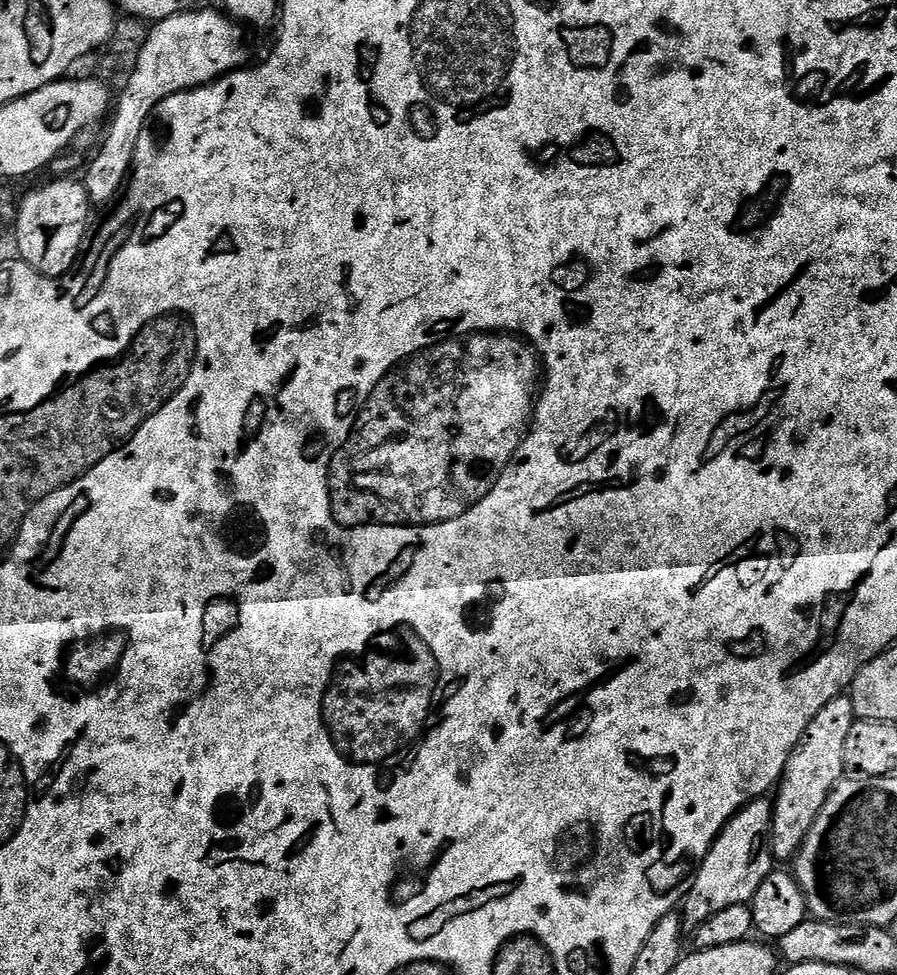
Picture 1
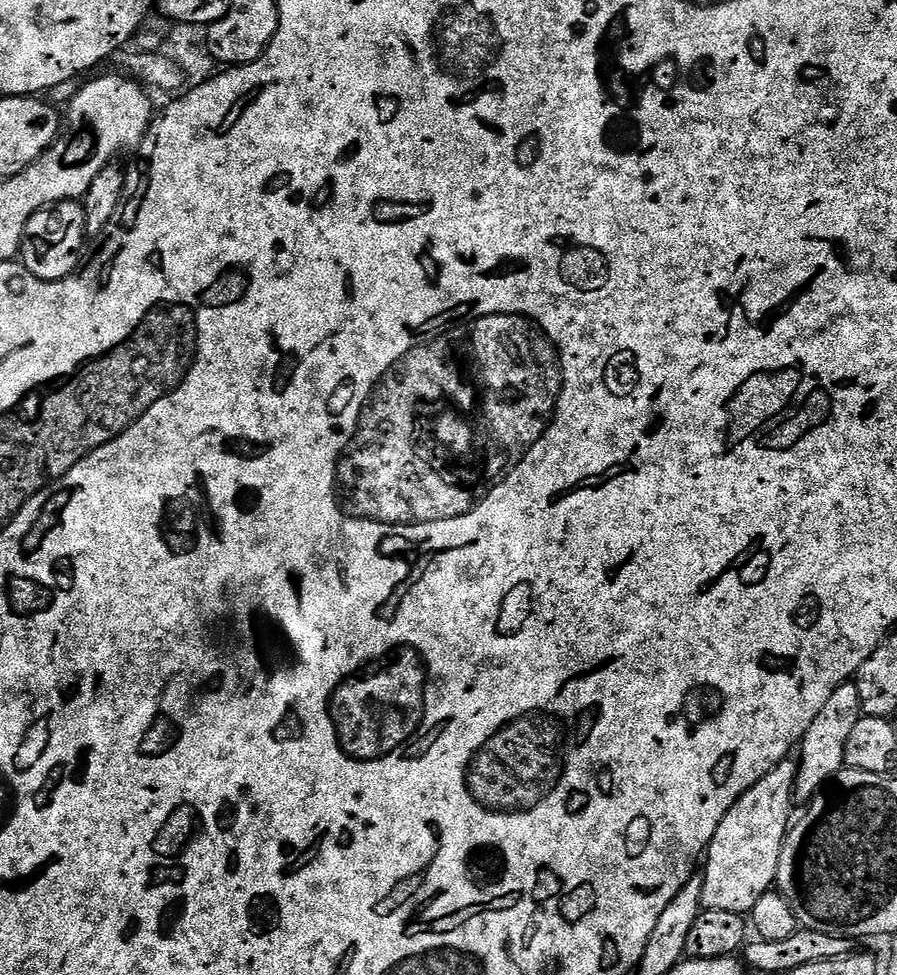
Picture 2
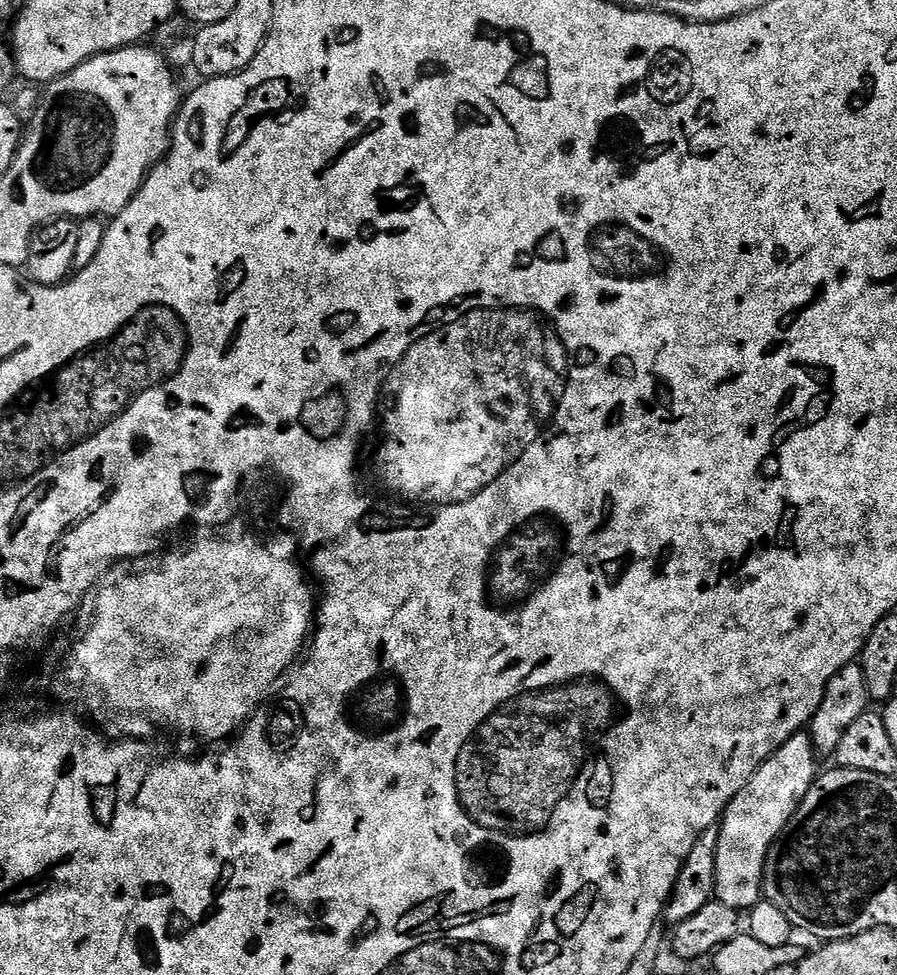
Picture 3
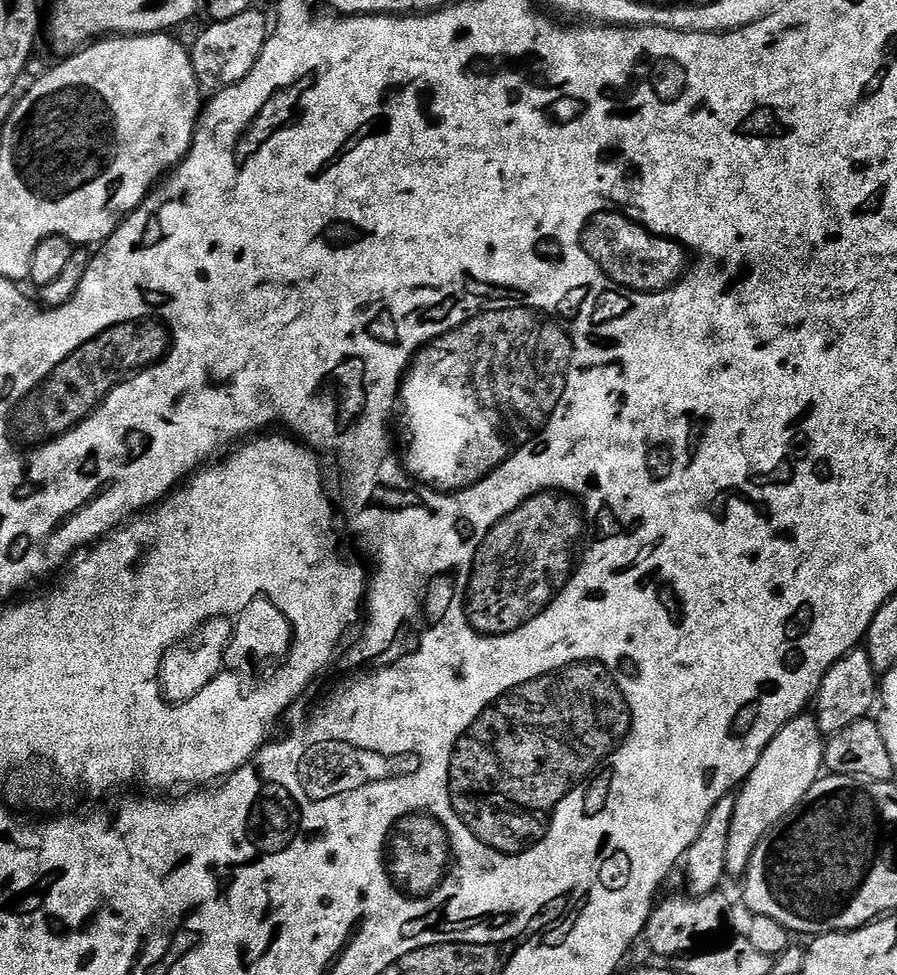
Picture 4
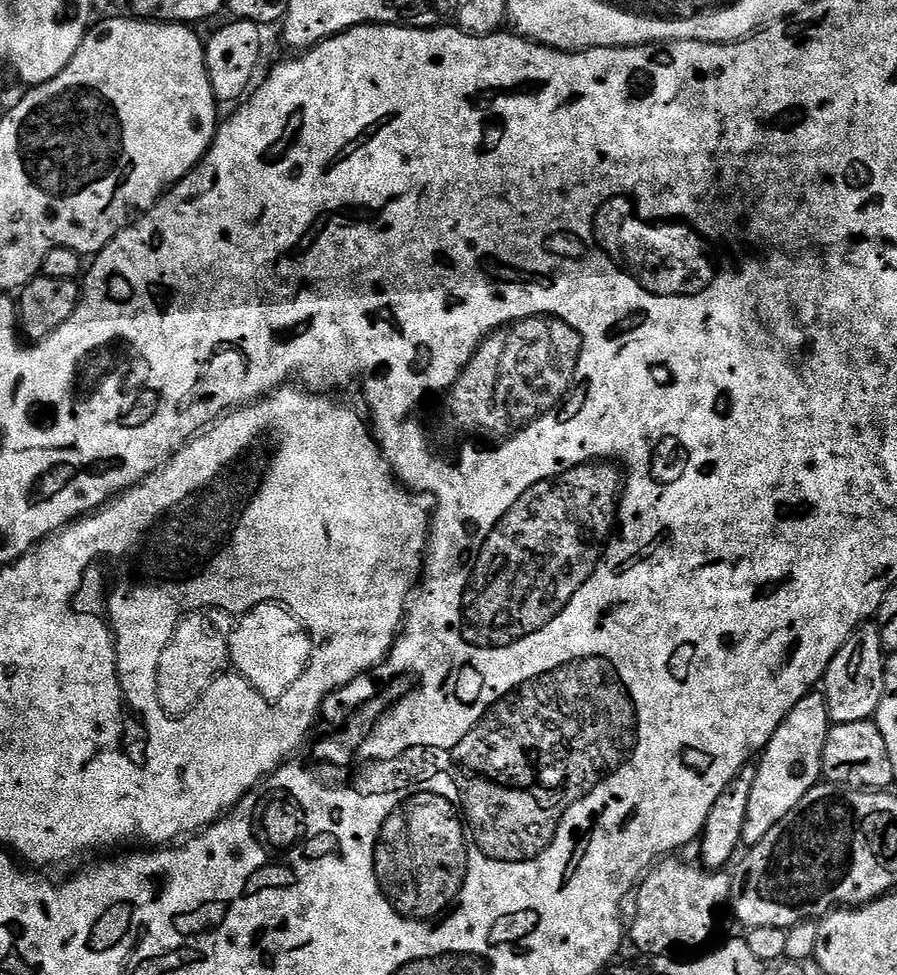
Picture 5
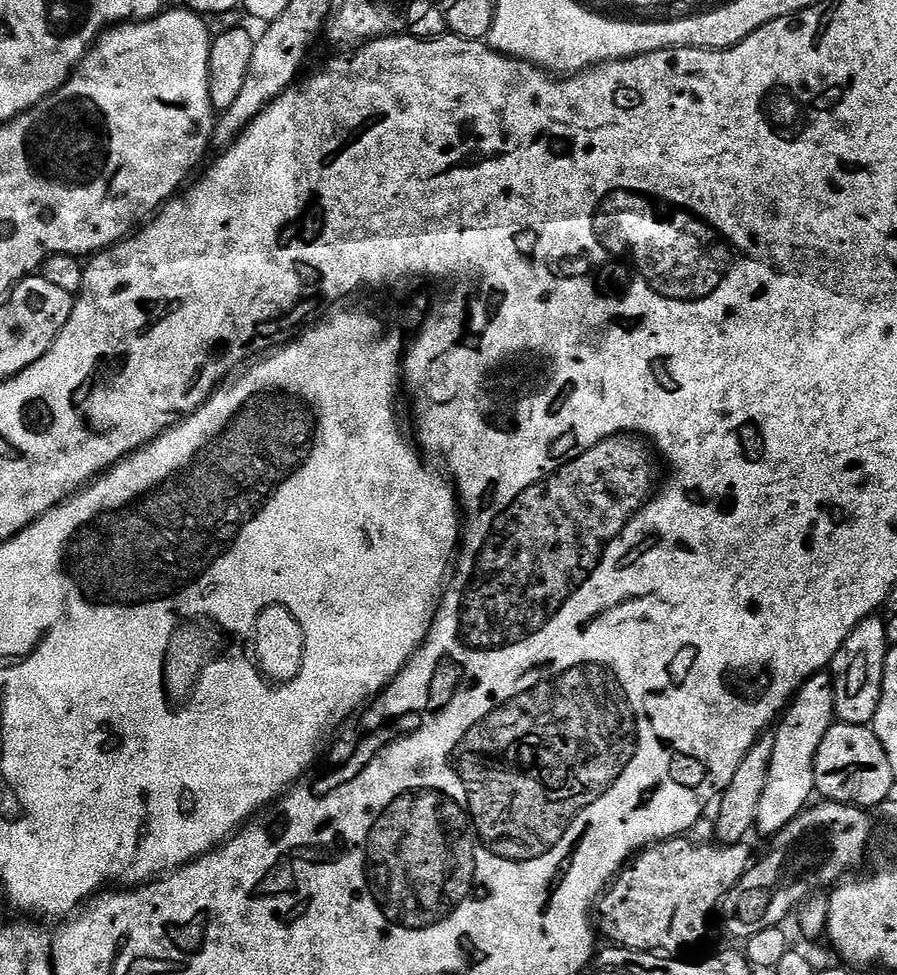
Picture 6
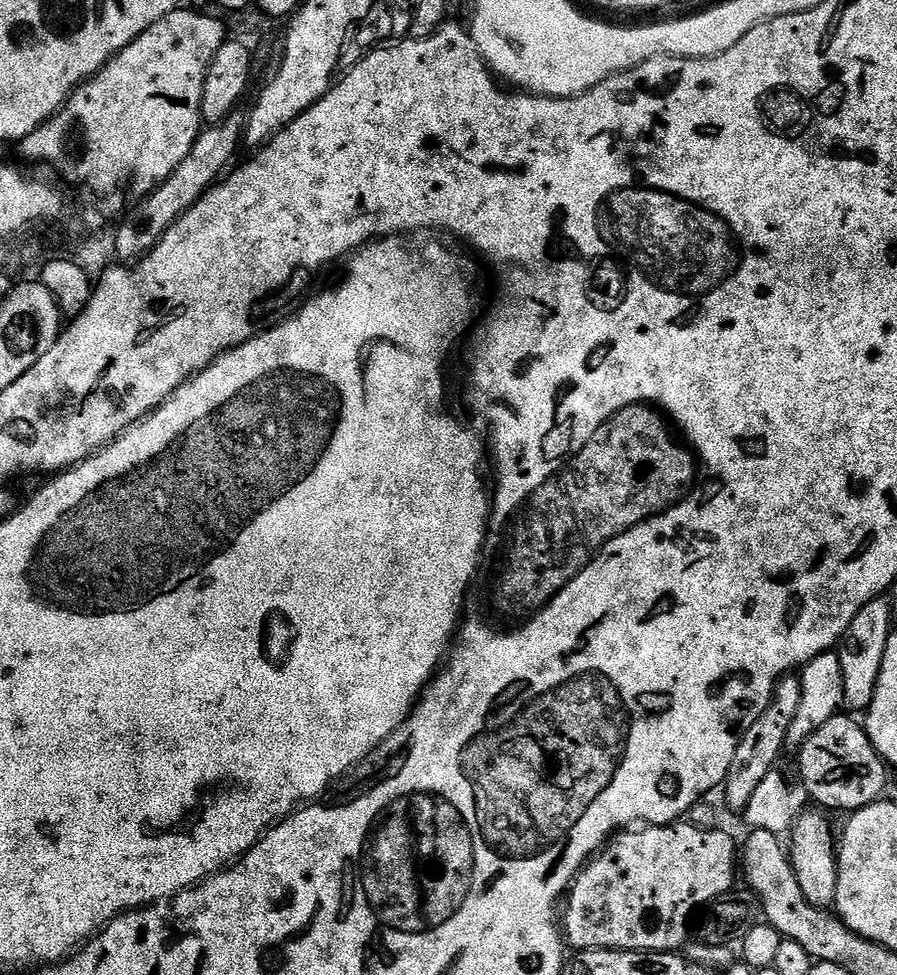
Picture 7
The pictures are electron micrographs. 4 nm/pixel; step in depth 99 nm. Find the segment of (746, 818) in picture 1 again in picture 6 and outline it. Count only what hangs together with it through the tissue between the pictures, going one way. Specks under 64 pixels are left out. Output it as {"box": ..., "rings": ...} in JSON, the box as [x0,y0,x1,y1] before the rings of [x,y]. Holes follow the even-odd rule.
{"box":[755,671,836,838],"rings":[[[827,671],[811,676],[796,690],[782,719],[775,725],[774,758],[770,758],[770,774],[766,774],[766,790],[762,790],[762,802],[758,802],[756,815],[755,831],[765,838],[777,836],[813,799],[816,751],[822,746],[822,738],[826,738],[826,730],[830,730],[836,720],[832,682],[833,677]]]}

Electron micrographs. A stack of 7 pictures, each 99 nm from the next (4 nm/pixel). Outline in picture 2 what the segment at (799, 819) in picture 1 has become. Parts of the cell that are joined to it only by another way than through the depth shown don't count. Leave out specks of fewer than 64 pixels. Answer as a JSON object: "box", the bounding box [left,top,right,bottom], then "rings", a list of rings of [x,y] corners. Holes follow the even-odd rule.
{"box":[796,682,862,801],"rings":[[[849,682],[838,686],[834,694],[830,694],[826,706],[818,713],[818,718],[810,722],[810,730],[806,730],[804,739],[798,745],[798,767],[796,769],[796,794],[797,801],[811,801],[812,797],[845,767],[844,751],[846,738],[850,738],[850,730],[858,726],[862,715],[862,701],[858,698],[858,686]]]}

